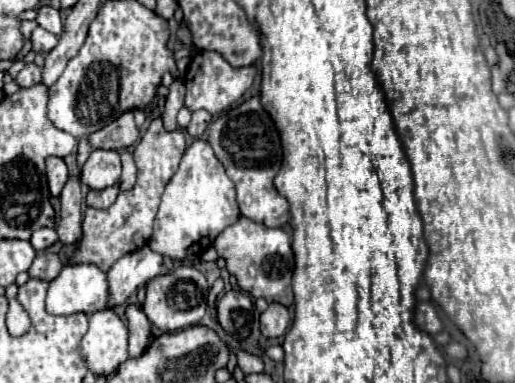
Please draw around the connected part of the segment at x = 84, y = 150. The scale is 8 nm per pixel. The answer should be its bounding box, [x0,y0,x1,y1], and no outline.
[76,137,92,169]

